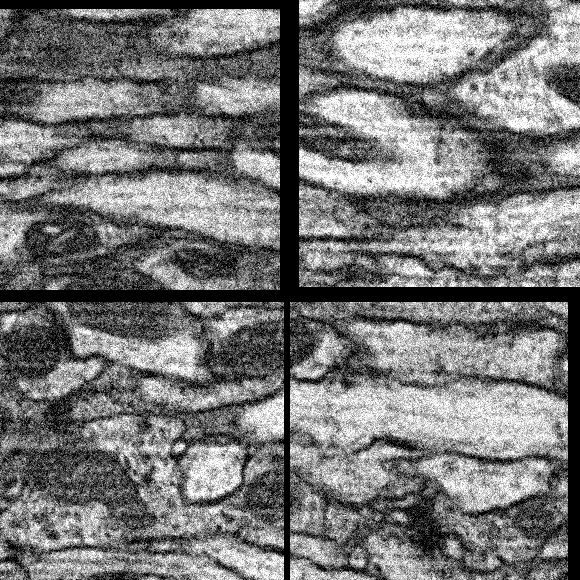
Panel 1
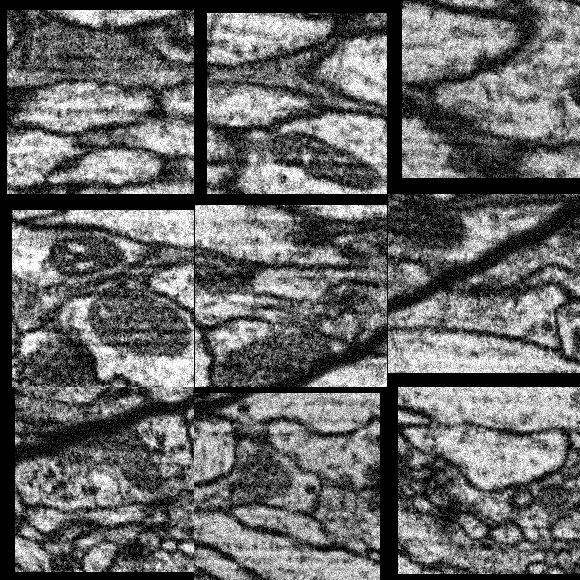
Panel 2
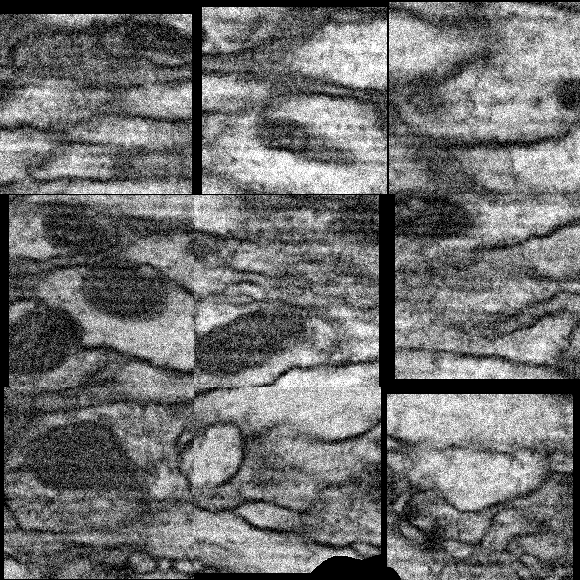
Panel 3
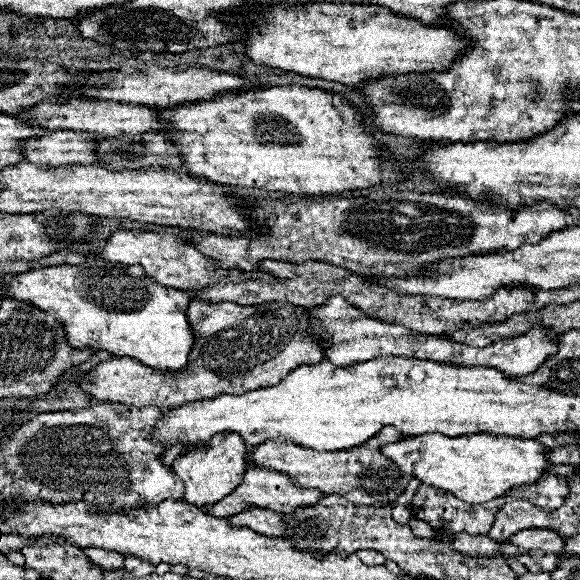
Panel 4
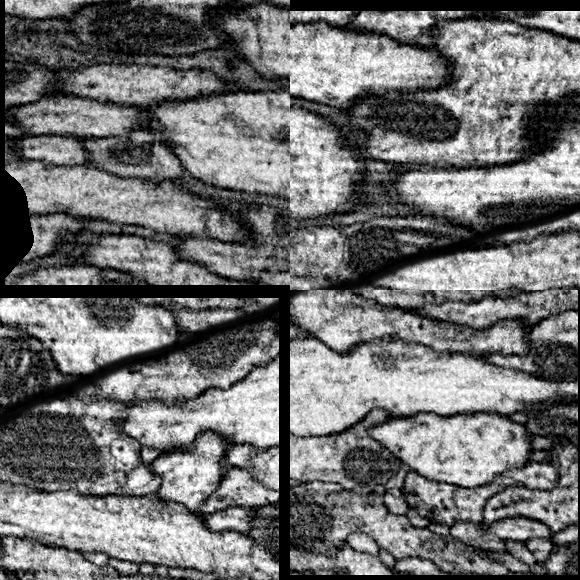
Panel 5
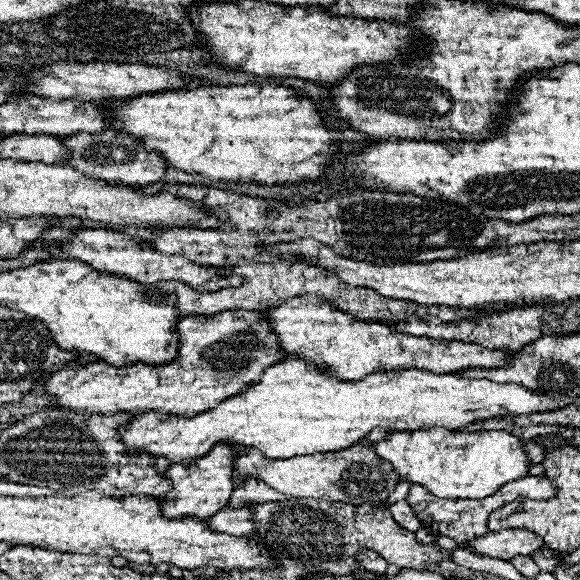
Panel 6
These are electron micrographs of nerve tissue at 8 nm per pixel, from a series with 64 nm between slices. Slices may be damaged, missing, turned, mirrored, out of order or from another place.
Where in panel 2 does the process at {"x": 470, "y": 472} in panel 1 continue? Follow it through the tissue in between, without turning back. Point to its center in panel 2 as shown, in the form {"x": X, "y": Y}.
{"x": 490, "y": 460}

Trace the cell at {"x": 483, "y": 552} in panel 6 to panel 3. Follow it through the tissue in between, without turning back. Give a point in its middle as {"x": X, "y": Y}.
{"x": 545, "y": 545}

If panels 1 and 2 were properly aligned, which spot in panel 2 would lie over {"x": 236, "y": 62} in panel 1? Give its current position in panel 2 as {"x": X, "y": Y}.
{"x": 262, "y": 70}

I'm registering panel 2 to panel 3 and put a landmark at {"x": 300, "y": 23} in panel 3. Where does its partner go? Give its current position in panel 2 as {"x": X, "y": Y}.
{"x": 307, "y": 35}

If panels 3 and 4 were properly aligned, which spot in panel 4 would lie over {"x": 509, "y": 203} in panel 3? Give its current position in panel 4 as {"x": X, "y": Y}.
{"x": 501, "y": 211}

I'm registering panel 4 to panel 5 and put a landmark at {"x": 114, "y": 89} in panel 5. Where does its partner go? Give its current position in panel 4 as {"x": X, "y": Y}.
{"x": 107, "y": 88}

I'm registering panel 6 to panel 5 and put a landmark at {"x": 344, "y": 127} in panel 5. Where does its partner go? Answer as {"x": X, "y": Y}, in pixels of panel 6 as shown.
{"x": 340, "y": 102}

